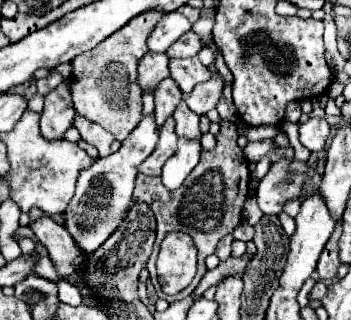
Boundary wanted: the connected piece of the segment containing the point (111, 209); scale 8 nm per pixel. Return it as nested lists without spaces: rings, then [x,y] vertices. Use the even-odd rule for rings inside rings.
[[[153,115],[139,121],[139,125],[129,133],[121,149],[109,157],[99,157],[93,161],[91,167],[83,169],[77,179],[77,191],[73,199],[69,201],[65,213],[67,213],[67,229],[73,235],[75,245],[85,251],[93,253],[97,251],[105,239],[119,227],[123,221],[131,201],[133,201],[133,189],[137,179],[137,167],[143,163],[143,159],[155,149],[157,145],[157,125],[153,123]]]

